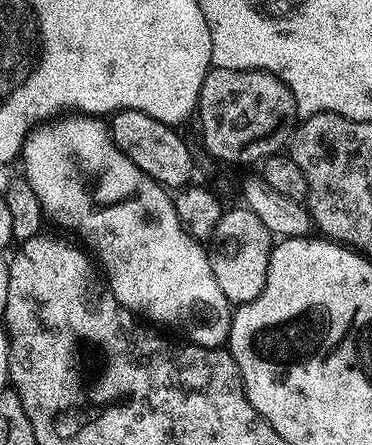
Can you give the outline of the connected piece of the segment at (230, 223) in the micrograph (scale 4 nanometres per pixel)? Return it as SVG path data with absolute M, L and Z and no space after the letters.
M238 205L224 210L221 221L217 221L217 229L213 229L213 237L209 240L209 254L213 277L217 277L217 286L232 305L248 303L261 297L261 289L265 289L265 281L269 277L269 261L273 236L264 222L250 208Z

